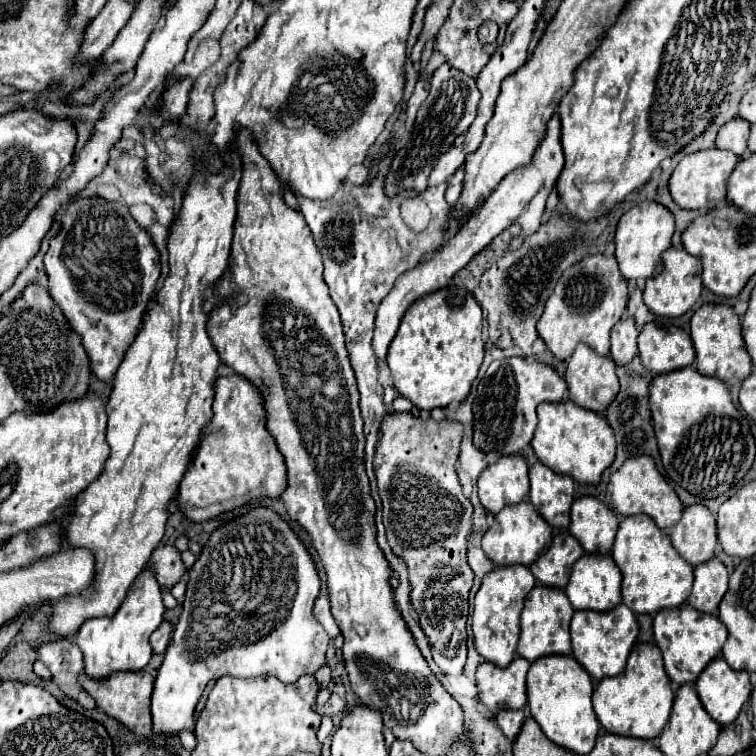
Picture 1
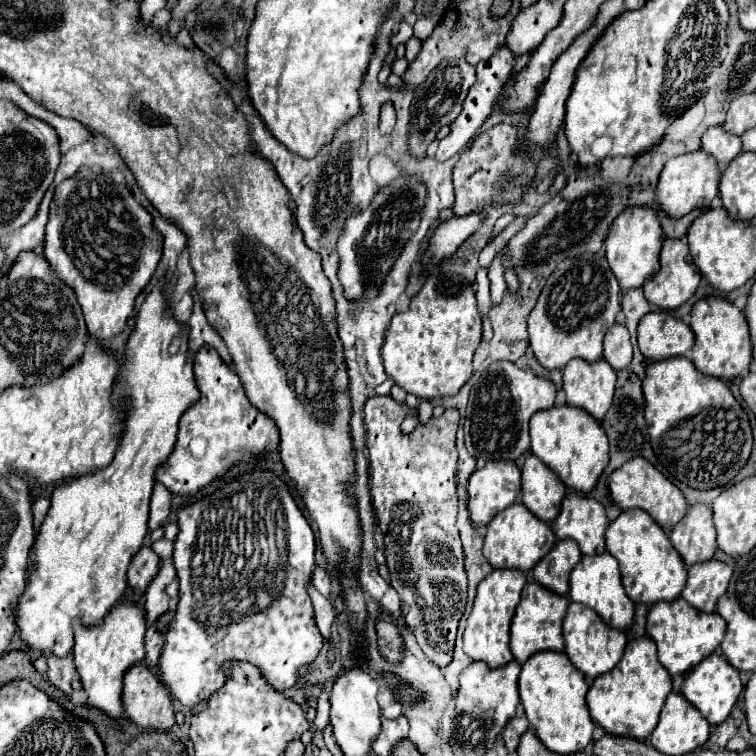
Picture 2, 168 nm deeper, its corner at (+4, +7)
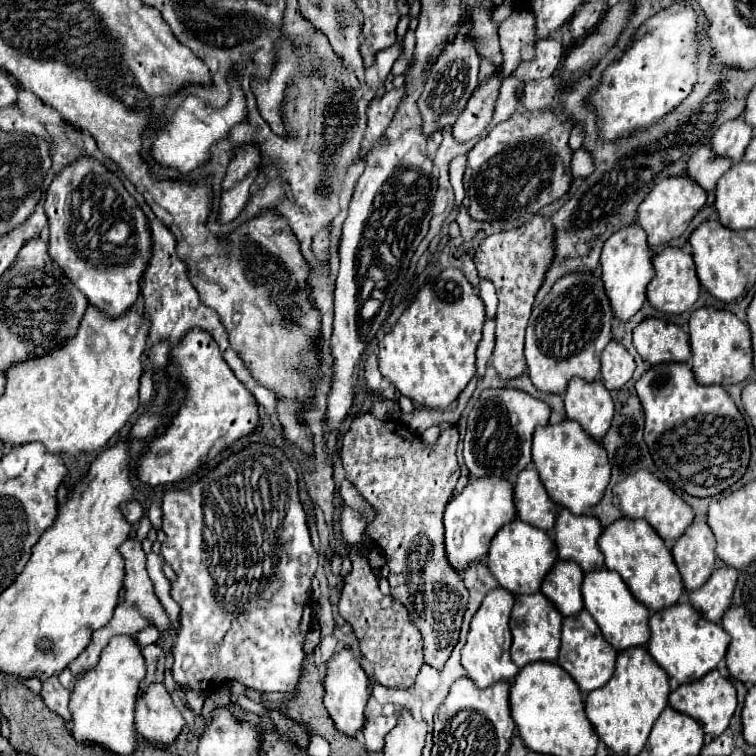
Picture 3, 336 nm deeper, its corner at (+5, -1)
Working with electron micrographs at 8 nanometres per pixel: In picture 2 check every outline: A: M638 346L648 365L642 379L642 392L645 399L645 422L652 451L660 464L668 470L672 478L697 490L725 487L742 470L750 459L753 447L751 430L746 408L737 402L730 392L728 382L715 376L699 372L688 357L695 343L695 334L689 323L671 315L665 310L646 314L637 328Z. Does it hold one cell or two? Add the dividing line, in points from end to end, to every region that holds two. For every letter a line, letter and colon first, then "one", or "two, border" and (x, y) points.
A: two, border (687, 356), (680, 355), (648, 362)

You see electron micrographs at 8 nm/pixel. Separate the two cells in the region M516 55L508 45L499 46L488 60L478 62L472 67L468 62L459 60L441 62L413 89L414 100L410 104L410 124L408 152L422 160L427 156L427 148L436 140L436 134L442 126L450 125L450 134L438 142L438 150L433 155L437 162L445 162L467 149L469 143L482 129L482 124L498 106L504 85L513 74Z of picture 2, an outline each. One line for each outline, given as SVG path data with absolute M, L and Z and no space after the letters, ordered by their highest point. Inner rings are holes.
M504 45L499 46L488 60L478 62L478 65L475 66L476 83L473 84L467 94L467 98L464 99L460 115L449 126L450 134L438 142L438 150L433 155L434 160L445 162L445 160L449 160L454 155L459 155L461 151L467 149L469 143L482 130L481 127L484 121L492 115L492 111L498 106L504 85L506 85L508 79L511 78L511 74L513 74L515 61L516 55L511 52L508 45Z
M459 60L441 62L421 82L416 89L413 89L414 100L410 104L410 124L408 135L408 152L422 160L427 156L427 148L436 140L436 134L442 126L451 125L456 121L464 105L464 99L473 84L476 83L475 67L468 65L468 62Z

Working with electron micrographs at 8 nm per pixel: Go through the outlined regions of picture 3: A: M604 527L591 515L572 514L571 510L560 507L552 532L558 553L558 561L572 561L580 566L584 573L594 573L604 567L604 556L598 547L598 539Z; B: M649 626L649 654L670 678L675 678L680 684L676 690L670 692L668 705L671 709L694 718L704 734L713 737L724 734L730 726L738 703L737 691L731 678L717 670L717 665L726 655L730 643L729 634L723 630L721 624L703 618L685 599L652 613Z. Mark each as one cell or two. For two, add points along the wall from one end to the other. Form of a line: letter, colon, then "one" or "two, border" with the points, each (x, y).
A: one
B: two, border (716, 669), (713, 669), (697, 680), (680, 685)

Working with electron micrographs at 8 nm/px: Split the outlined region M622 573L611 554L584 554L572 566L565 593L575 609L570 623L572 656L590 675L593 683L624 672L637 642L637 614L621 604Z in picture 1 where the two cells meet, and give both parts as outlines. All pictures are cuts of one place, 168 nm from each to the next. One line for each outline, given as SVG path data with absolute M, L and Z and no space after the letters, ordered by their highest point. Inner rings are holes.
M584 554L572 566L565 593L575 610L592 610L599 613L612 610L621 604L622 573L611 554Z
M618 604L612 610L599 613L592 610L574 610L570 623L572 656L590 675L593 683L624 672L633 645L637 642L639 624L637 614L627 605Z

